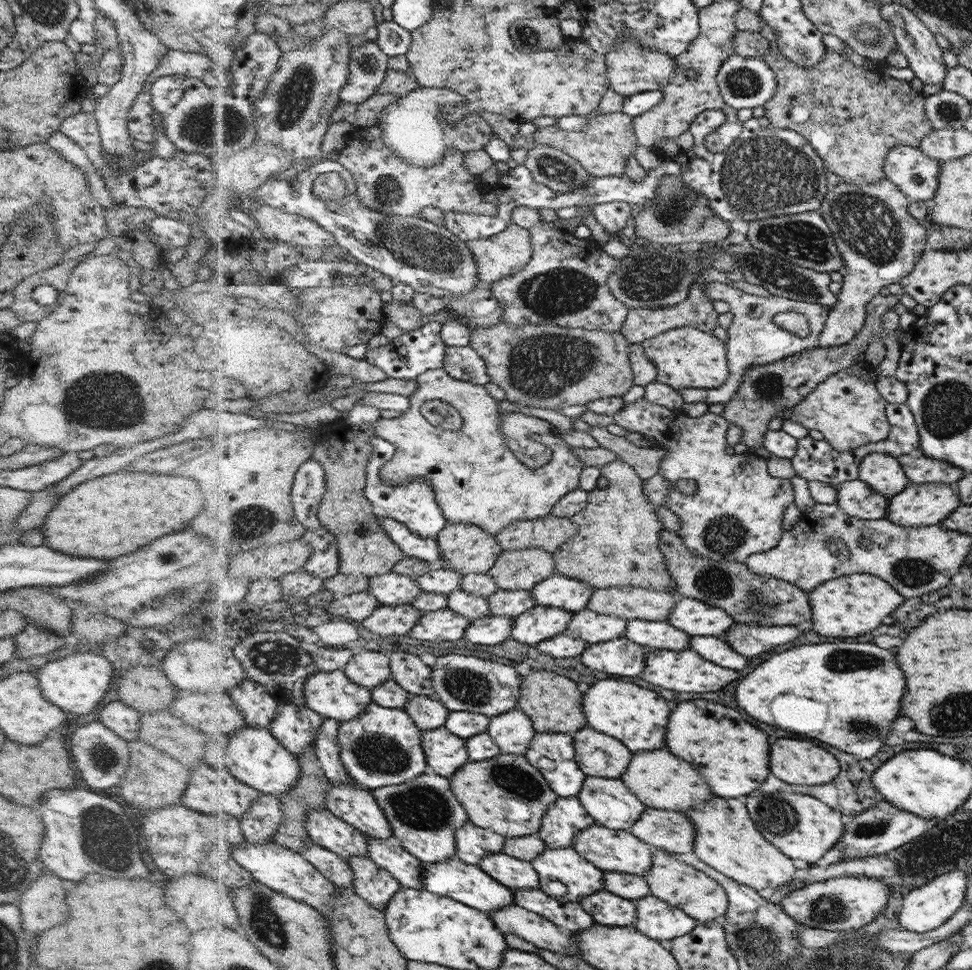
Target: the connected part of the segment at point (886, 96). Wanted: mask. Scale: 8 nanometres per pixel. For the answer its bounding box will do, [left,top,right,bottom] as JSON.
[760,19,933,186]

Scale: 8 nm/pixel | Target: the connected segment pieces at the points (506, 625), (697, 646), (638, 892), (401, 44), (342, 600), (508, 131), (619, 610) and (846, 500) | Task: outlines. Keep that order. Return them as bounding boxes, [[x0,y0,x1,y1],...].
[[463,615,514,646],[689,636,750,670],[603,871,651,901],[376,20,413,57],[326,592,382,622],[478,110,537,151],[586,585,679,622],[837,479,890,520]]

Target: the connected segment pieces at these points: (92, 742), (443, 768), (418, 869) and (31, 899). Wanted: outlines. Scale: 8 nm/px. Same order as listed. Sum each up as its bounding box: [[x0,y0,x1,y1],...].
[[70,719,130,788],[424,726,469,779],[369,836,425,890],[19,871,70,936]]

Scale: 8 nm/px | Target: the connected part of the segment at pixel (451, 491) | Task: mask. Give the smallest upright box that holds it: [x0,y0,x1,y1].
[375,368,584,535]

